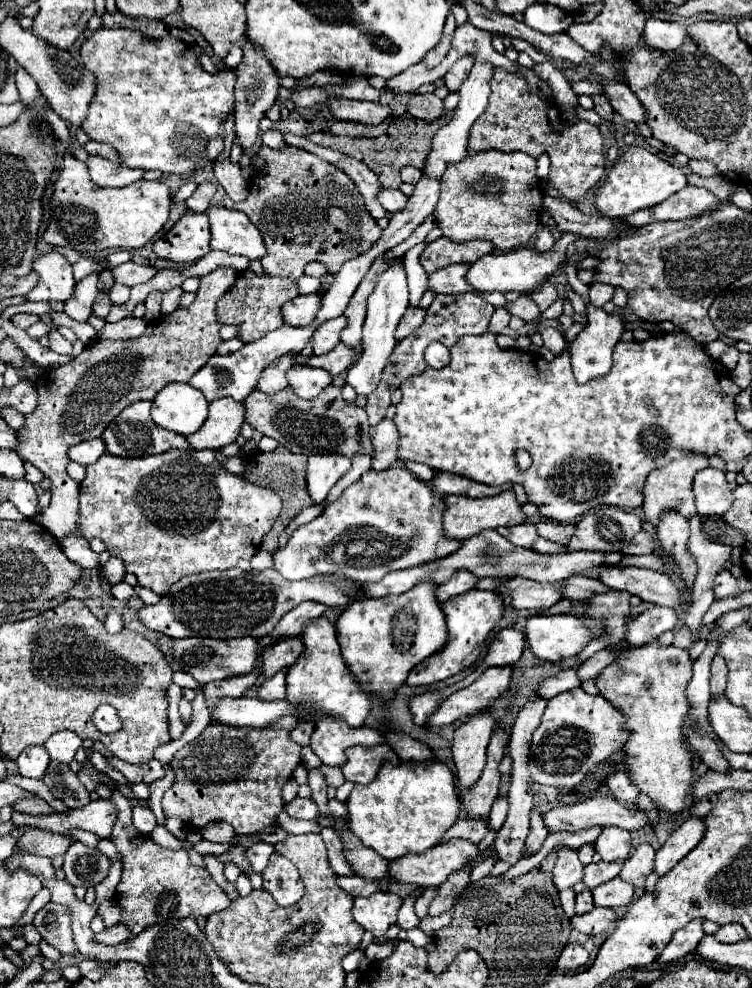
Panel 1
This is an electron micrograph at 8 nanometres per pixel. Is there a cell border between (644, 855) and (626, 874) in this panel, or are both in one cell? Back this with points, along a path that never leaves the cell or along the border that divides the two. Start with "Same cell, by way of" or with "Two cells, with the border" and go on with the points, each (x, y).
Same cell, by way of (639, 866)

